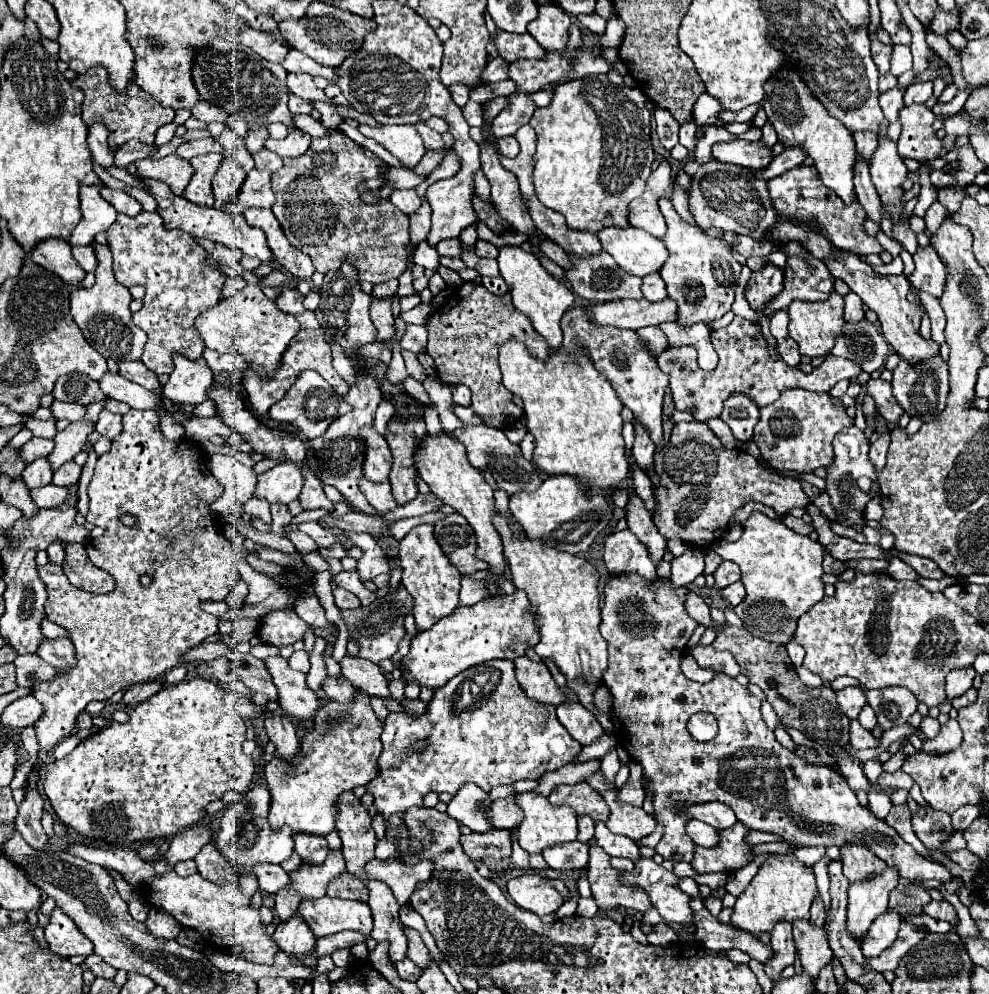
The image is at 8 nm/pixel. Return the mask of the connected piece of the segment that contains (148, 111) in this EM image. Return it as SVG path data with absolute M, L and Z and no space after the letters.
M91 68L87 74L77 76L71 82L71 86L79 88L85 94L85 100L83 100L83 106L81 106L83 118L89 118L85 122L89 126L95 124L95 122L101 122L101 124L107 126L107 130L109 130L109 146L113 150L123 146L129 138L139 138L141 142L153 144L157 128L167 124L167 122L173 122L175 112L171 108L163 108L151 94L143 92L137 84L131 84L127 88L127 94L117 94L109 84L105 84L105 82L91 82L91 78L107 78L105 68Z

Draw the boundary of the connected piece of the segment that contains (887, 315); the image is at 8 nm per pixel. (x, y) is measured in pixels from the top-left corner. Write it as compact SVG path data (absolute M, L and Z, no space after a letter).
M837 250L825 260L825 264L829 266L829 270L835 278L841 278L879 316L883 336L887 338L887 342L895 348L895 352L903 360L907 360L909 364L923 364L923 362L927 362L927 360L931 360L939 354L939 346L919 334L919 320L921 320L923 308L919 304L911 304L907 300L907 292L911 290L911 284L909 284L907 276L903 276L903 274L899 274L899 276L879 276L869 264L865 264L853 252L839 254L839 250Z

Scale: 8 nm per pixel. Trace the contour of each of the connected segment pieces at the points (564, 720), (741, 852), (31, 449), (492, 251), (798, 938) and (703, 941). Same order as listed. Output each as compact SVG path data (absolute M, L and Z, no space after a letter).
M559 704L557 718L581 746L589 746L605 732L597 722L595 714L591 714L591 710L581 704Z
M737 822L731 828L717 830L719 842L713 848L695 846L691 866L697 874L703 872L737 872L753 858L753 846L745 842L749 828Z
M31 438L27 444L19 448L19 458L25 460L25 464L35 462L37 458L45 458L53 450L53 440L49 438Z
M477 240L473 248L475 248L477 256L487 256L487 258L495 258L499 252L491 242L485 242L485 240Z
M795 920L793 922L793 940L795 940L795 948L799 954L803 972L817 978L819 972L833 958L833 952L829 948L823 928L813 928L807 920Z
M705 910L705 922L707 924L693 924L695 938L703 948L707 948L707 950L737 948L737 950L747 952L751 958L755 958L759 962L767 962L771 958L771 946L761 944L757 940L757 936L751 936L731 924L721 924L707 910Z

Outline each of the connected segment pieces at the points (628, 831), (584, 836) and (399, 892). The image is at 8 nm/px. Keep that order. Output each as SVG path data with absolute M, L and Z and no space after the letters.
M595 772L591 778L587 778L587 784L591 784L593 790L597 790L605 802L611 808L611 814L607 818L607 828L615 834L623 834L631 840L639 840L647 834L651 834L657 828L657 820L653 814L647 814L643 808L635 808L629 804L617 802L617 788L613 786L611 790L605 790L605 782L601 772Z
M581 816L579 818L579 836L577 836L577 840L579 842L589 842L593 838L593 826L595 826L595 822L589 816Z
M397 858L393 860L369 860L367 862L367 878L371 880L383 880L391 890L399 904L409 902L411 892L415 886L431 876L433 864L431 862L419 862L415 866L403 866Z

